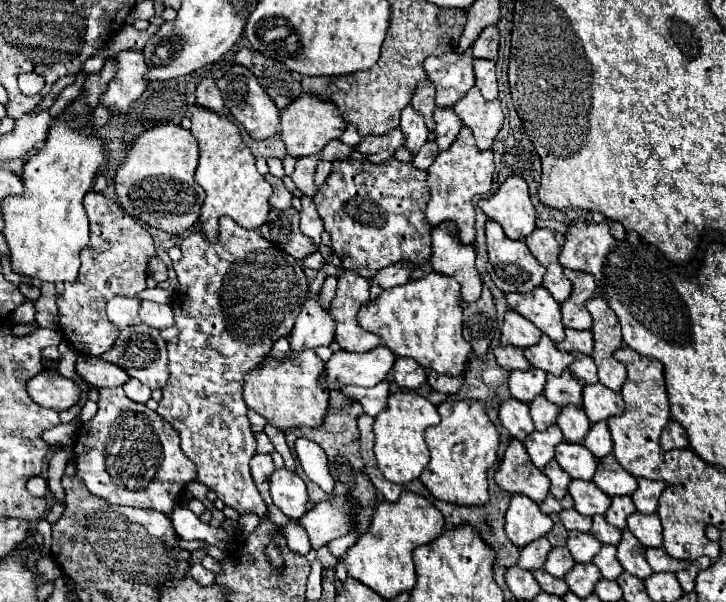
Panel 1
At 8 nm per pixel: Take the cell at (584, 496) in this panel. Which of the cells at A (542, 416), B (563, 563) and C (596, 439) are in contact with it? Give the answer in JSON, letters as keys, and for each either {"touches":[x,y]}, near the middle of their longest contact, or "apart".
{"A":"apart","B":"apart","C":"apart"}

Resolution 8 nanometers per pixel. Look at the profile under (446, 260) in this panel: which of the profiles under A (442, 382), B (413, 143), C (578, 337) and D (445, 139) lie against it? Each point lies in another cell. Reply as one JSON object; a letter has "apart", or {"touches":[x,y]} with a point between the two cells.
{"A":"apart","B":"apart","C":"apart","D":"apart"}

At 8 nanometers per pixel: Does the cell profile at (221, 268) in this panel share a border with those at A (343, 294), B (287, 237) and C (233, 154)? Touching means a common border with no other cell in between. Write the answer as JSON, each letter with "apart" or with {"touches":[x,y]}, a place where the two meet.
{"A":"apart","B":{"touches":[278,246]},"C":{"touches":[218,228]}}

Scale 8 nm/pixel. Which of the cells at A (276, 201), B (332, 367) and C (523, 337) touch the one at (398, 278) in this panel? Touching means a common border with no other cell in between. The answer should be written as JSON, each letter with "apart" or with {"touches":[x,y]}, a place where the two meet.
{"A":"apart","B":"apart","C":"apart"}

